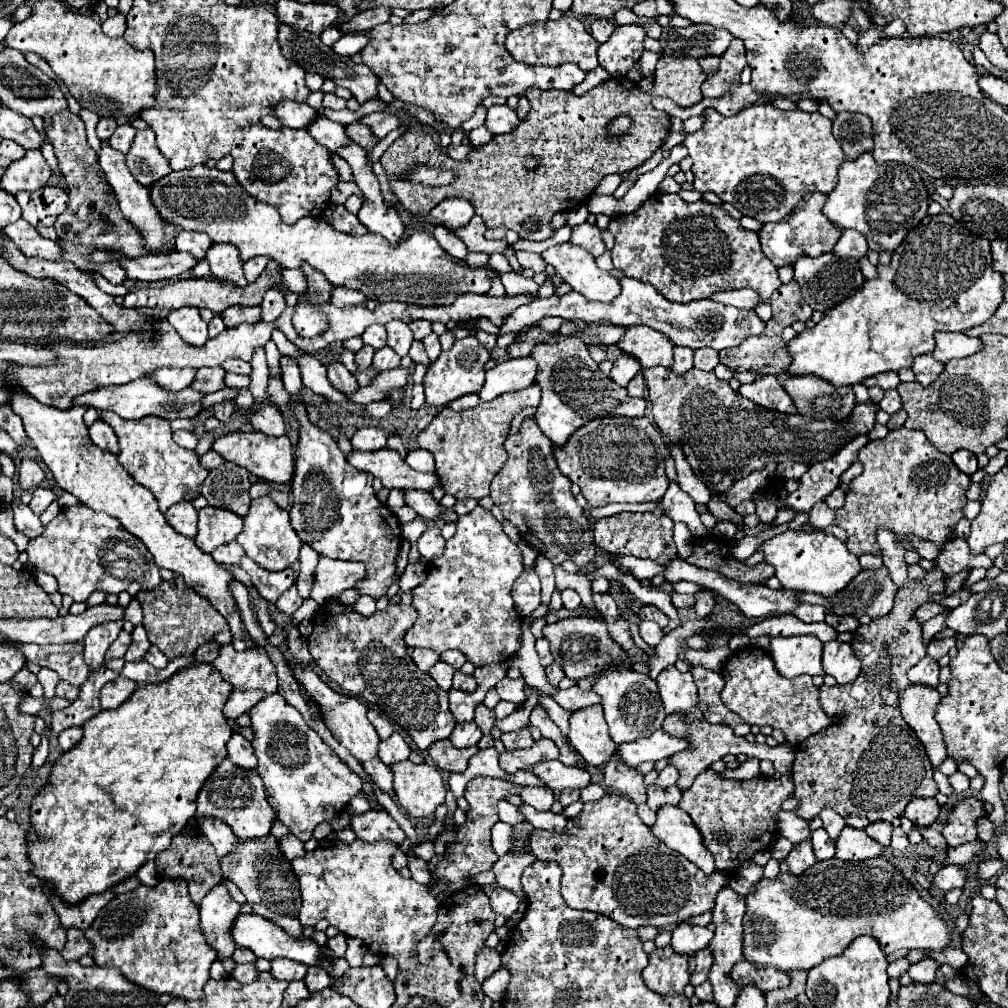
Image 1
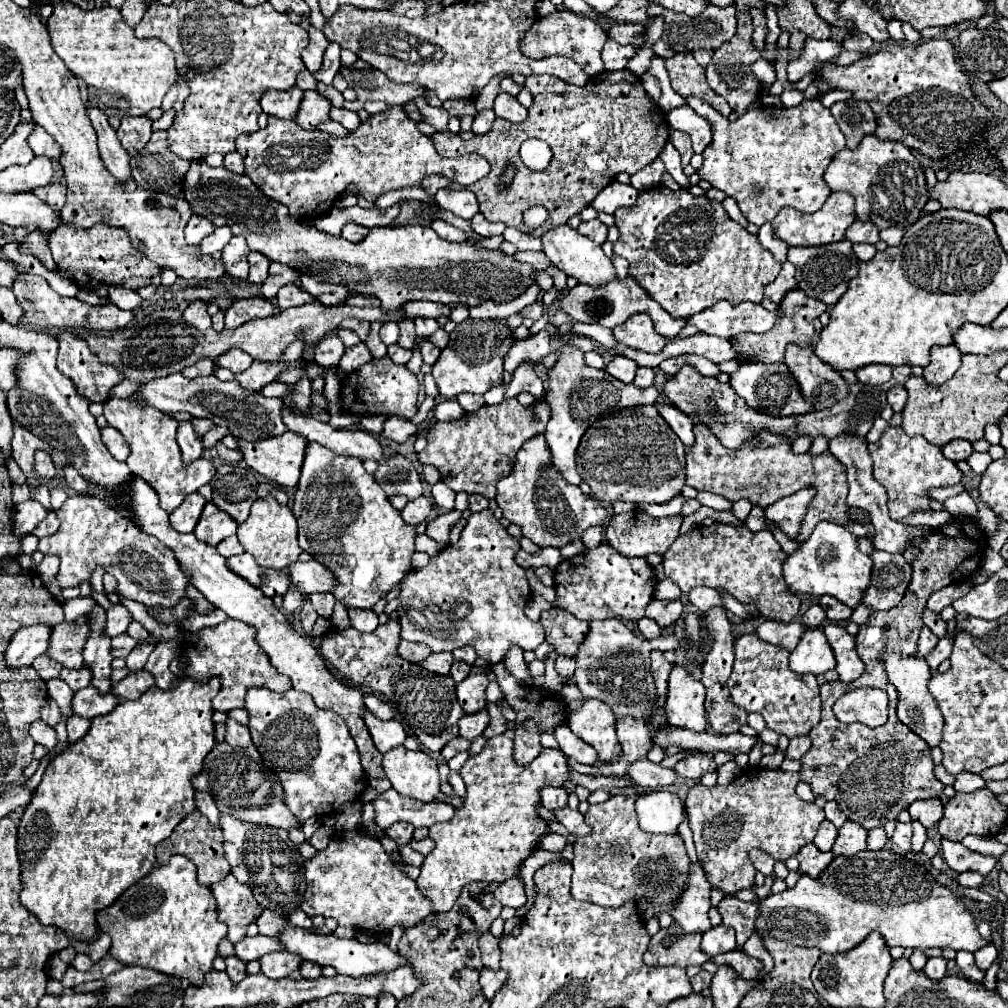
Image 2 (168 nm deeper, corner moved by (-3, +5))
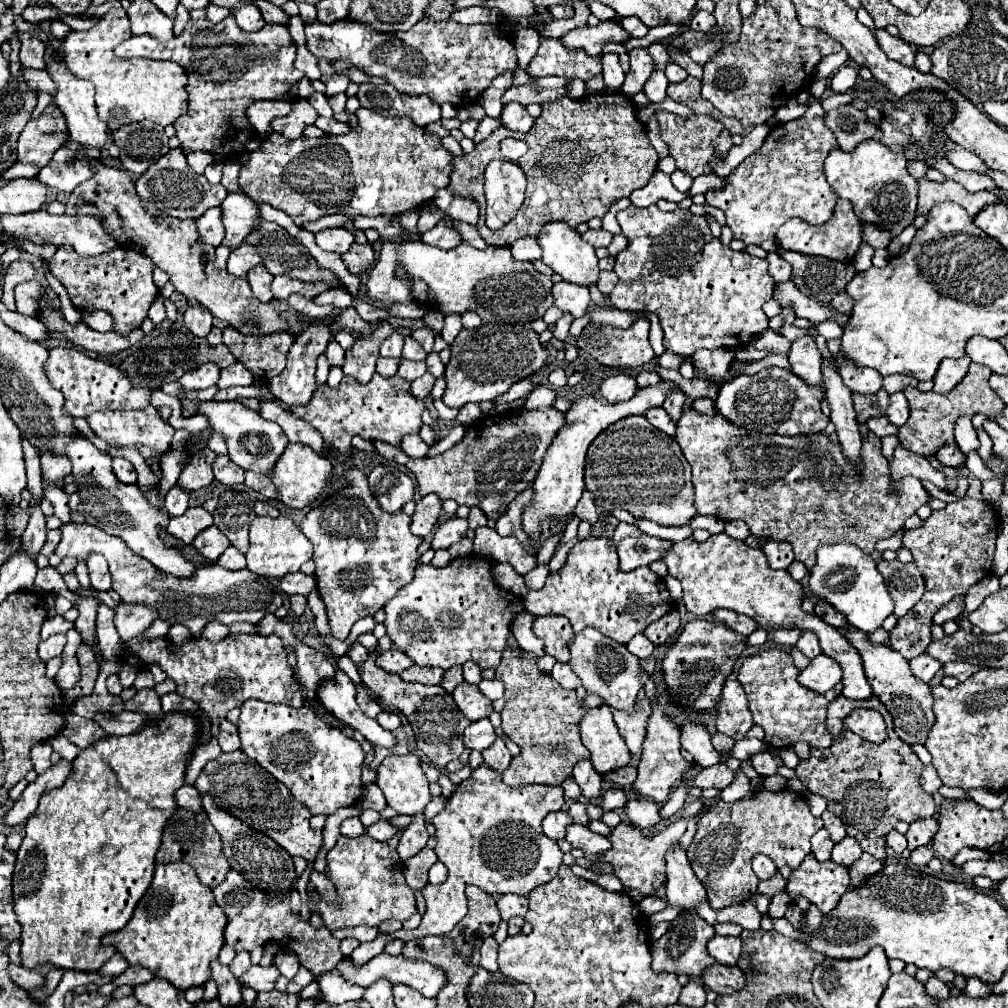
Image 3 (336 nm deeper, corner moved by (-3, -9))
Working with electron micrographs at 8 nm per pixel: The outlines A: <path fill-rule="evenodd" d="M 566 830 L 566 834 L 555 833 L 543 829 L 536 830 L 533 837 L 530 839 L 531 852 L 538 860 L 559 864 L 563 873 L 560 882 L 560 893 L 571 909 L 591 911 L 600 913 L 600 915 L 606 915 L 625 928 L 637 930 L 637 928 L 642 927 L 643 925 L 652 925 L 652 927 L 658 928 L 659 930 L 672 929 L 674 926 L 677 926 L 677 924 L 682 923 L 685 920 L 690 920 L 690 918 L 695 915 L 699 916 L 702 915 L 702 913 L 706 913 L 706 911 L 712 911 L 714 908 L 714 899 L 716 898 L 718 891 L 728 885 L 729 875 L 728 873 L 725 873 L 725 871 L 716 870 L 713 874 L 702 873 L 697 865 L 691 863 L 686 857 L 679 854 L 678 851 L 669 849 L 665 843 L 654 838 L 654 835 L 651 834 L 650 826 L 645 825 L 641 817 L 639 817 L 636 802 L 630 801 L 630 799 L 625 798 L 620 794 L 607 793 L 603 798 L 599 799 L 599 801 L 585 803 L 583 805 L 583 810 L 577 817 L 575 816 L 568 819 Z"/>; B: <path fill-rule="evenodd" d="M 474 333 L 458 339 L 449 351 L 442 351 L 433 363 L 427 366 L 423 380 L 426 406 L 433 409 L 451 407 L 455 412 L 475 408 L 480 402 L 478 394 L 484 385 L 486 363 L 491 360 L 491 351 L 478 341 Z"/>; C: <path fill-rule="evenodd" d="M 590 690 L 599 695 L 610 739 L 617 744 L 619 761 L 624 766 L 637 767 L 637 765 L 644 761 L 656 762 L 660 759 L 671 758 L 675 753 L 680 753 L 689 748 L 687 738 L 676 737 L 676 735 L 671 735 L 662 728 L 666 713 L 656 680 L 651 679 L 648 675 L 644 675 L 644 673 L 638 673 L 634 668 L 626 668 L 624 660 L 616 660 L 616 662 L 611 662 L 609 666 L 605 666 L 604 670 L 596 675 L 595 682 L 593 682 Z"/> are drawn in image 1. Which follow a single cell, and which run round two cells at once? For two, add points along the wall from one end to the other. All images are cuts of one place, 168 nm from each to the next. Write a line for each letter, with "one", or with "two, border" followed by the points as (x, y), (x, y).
A: one
B: two, border (477, 394), (463, 394), (447, 405)
C: two, border (661, 728), (657, 728), (649, 736), (622, 742), (618, 746)

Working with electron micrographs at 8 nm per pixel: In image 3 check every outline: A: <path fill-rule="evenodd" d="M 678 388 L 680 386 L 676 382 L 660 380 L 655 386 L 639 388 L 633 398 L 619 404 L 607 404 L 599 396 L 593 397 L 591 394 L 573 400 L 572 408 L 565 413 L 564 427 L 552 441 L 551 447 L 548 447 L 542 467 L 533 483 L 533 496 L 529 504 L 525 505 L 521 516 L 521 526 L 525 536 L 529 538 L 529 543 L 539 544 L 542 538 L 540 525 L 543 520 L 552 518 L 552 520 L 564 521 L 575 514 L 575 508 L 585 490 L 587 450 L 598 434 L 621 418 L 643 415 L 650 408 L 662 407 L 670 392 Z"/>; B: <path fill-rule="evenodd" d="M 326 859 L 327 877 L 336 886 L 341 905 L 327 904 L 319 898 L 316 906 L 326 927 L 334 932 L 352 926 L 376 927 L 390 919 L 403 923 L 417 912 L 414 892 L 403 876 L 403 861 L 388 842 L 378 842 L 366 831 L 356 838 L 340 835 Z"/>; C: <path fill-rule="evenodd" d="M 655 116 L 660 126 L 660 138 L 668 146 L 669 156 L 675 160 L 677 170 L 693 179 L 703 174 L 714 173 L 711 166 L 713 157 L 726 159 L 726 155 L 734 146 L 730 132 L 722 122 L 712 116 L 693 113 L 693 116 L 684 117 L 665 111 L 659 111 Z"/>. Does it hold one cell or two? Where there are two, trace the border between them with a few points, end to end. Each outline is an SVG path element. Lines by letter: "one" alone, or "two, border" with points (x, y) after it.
A: one
B: one
C: one

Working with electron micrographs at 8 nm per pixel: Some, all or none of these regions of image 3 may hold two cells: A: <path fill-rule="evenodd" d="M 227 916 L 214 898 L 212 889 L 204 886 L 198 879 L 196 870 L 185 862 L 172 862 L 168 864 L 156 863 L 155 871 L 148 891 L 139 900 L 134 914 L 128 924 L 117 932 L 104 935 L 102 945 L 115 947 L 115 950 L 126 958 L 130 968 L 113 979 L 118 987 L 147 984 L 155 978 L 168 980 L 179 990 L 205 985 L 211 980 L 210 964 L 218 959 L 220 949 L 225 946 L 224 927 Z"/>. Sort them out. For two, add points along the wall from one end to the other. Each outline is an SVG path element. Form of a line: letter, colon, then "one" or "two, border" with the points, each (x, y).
A: two, border (130, 966), (144, 965), (157, 977)

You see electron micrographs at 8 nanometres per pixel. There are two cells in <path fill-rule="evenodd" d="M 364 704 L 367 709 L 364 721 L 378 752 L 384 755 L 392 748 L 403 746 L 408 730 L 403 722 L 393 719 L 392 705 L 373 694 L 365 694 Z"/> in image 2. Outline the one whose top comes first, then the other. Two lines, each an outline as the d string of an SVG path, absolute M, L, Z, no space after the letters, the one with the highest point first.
M365 694L364 704L366 705L366 709L372 713L375 718L384 721L393 719L392 705L378 699L375 695Z
M368 710L365 711L364 721L366 721L366 727L370 731L374 745L382 755L387 754L392 748L404 745L408 730L403 722L394 719L380 720Z

